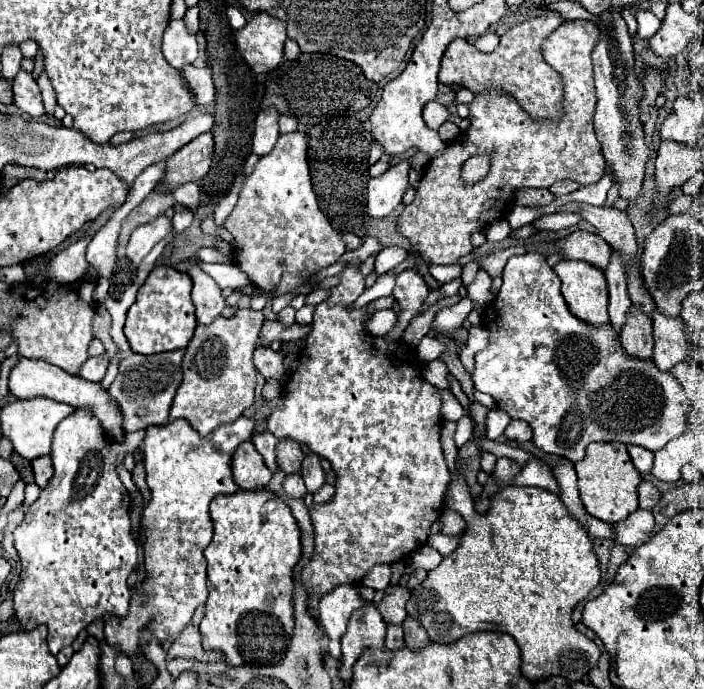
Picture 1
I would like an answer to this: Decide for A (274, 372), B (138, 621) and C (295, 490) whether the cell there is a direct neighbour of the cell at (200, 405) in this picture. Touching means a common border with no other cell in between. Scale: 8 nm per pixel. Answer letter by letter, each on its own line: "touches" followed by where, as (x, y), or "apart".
A: touches (252, 358)
B: touches (197, 430)
C: apart

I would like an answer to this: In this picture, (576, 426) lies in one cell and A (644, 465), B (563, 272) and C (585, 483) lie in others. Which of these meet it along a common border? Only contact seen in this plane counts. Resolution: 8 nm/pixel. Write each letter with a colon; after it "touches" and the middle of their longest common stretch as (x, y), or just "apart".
A: touches (641, 447)
B: touches (569, 308)
C: touches (599, 441)

